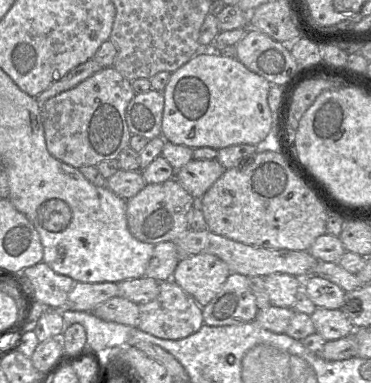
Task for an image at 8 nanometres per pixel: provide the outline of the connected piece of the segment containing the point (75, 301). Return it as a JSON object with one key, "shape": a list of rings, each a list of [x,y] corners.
{"shape":[[[76,282],[68,294],[65,309],[91,312],[99,304],[116,296],[119,296],[116,282]]]}

